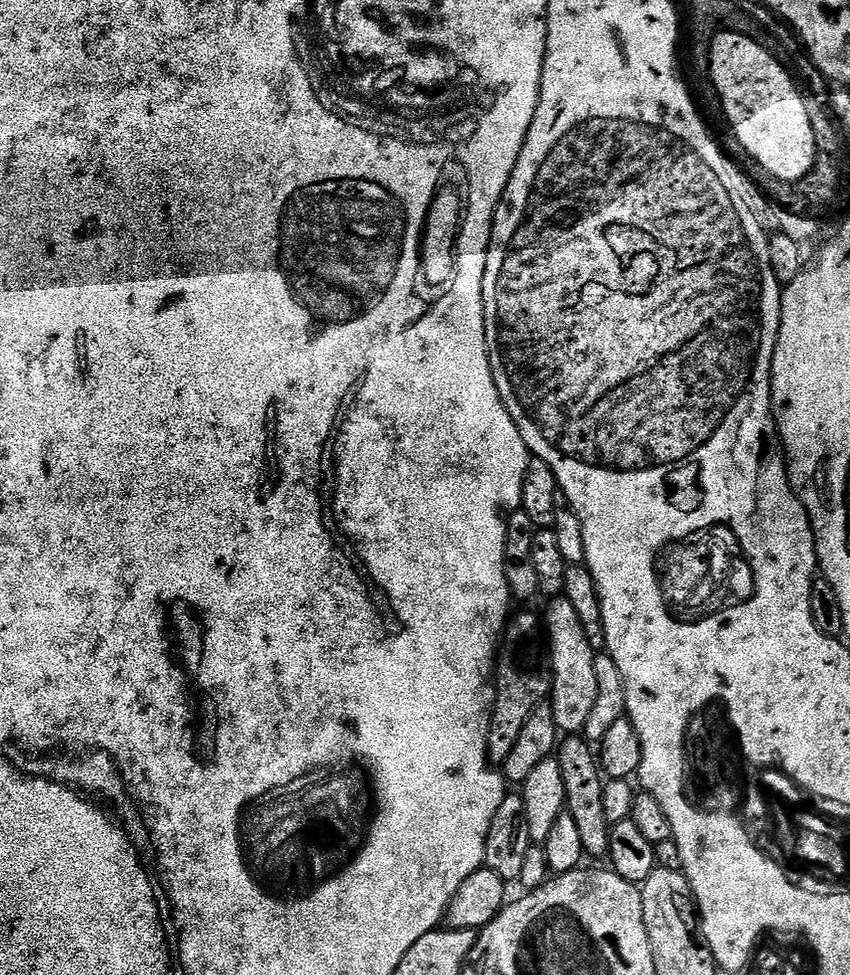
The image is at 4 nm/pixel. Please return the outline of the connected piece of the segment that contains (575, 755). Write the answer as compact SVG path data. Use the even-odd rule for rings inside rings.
M565 735L559 741L554 759L562 768L562 782L566 786L566 811L578 825L585 853L589 857L607 857L610 846L610 834L608 833L610 825L606 818L606 812L602 810L602 790L605 777L602 775L600 762L593 745L585 740L583 735Z

